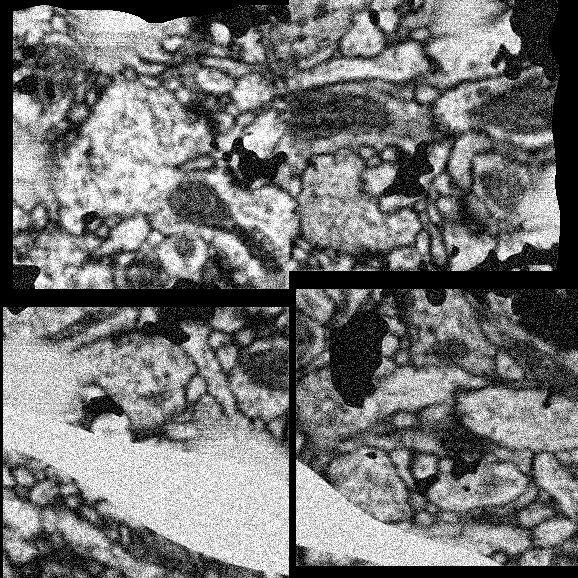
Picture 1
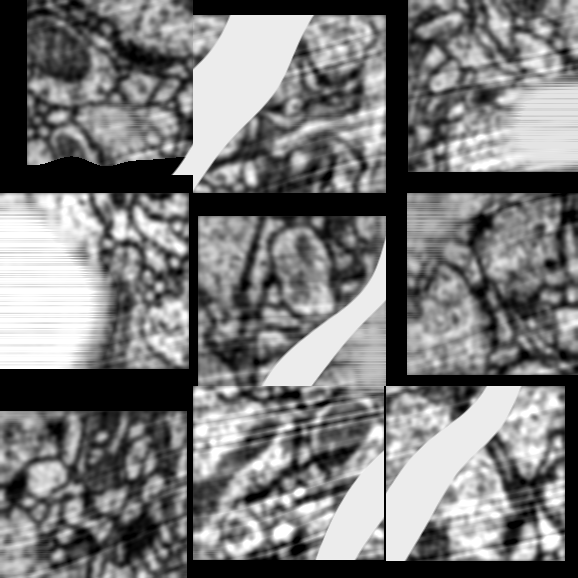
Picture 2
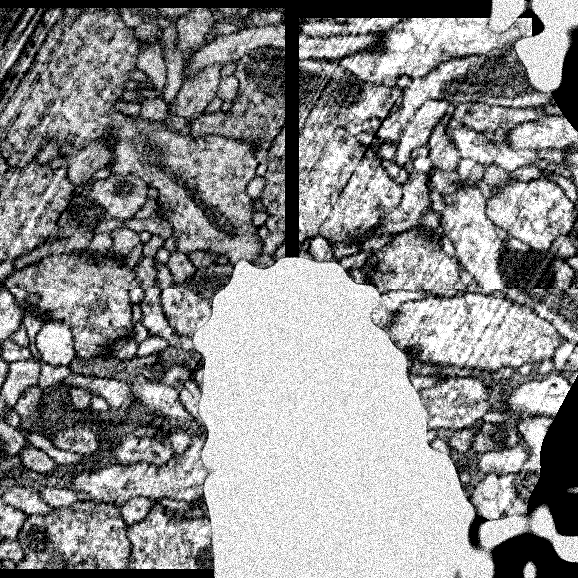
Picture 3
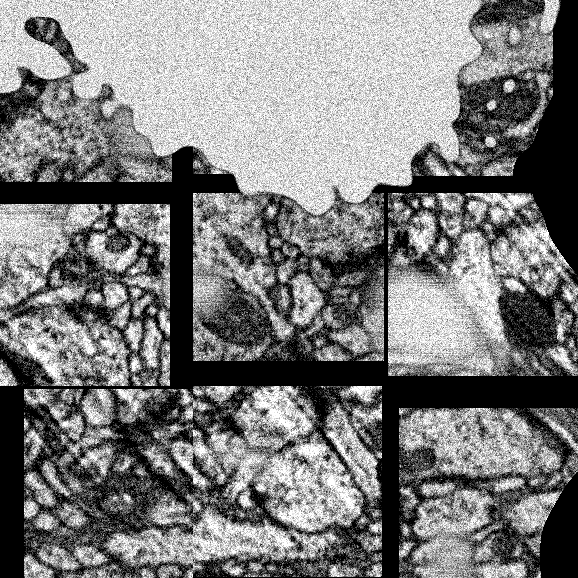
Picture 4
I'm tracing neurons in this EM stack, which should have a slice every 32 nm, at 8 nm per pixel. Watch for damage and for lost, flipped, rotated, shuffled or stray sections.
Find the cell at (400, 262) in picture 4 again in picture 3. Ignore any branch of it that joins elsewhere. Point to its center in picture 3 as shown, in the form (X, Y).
(417, 200)

